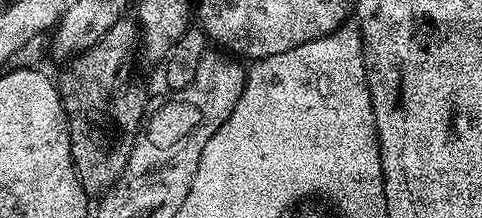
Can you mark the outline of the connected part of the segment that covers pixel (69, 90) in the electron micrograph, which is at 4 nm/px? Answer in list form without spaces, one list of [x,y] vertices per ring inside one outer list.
[[[128,16],[121,17],[98,44],[67,59],[58,77],[60,99],[68,117],[70,152],[76,175],[89,196],[103,195],[116,185],[144,125],[144,90],[132,79],[132,57],[136,50],[138,54],[141,42],[137,23]]]

